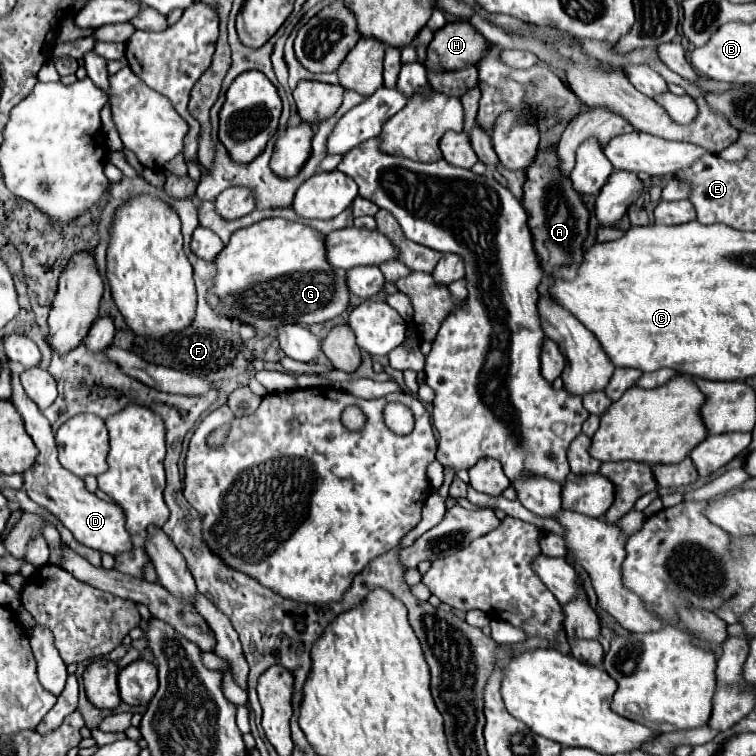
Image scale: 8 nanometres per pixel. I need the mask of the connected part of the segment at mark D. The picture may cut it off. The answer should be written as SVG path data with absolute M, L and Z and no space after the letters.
M13 373L11 401L17 407L17 411L23 415L25 431L29 433L29 437L33 439L33 443L39 449L39 455L37 455L33 467L23 473L23 481L25 481L23 491L29 495L29 499L35 501L37 505L45 507L49 513L53 513L73 533L73 537L79 543L83 543L85 547L91 547L91 549L97 549L97 551L103 551L109 555L129 551L131 539L125 529L125 513L115 503L101 501L97 495L89 493L85 489L85 483L81 479L77 479L77 475L73 475L71 471L61 467L61 463L57 459L57 443L55 443L53 429L51 429L49 421L41 415L37 405L25 395L17 373Z

